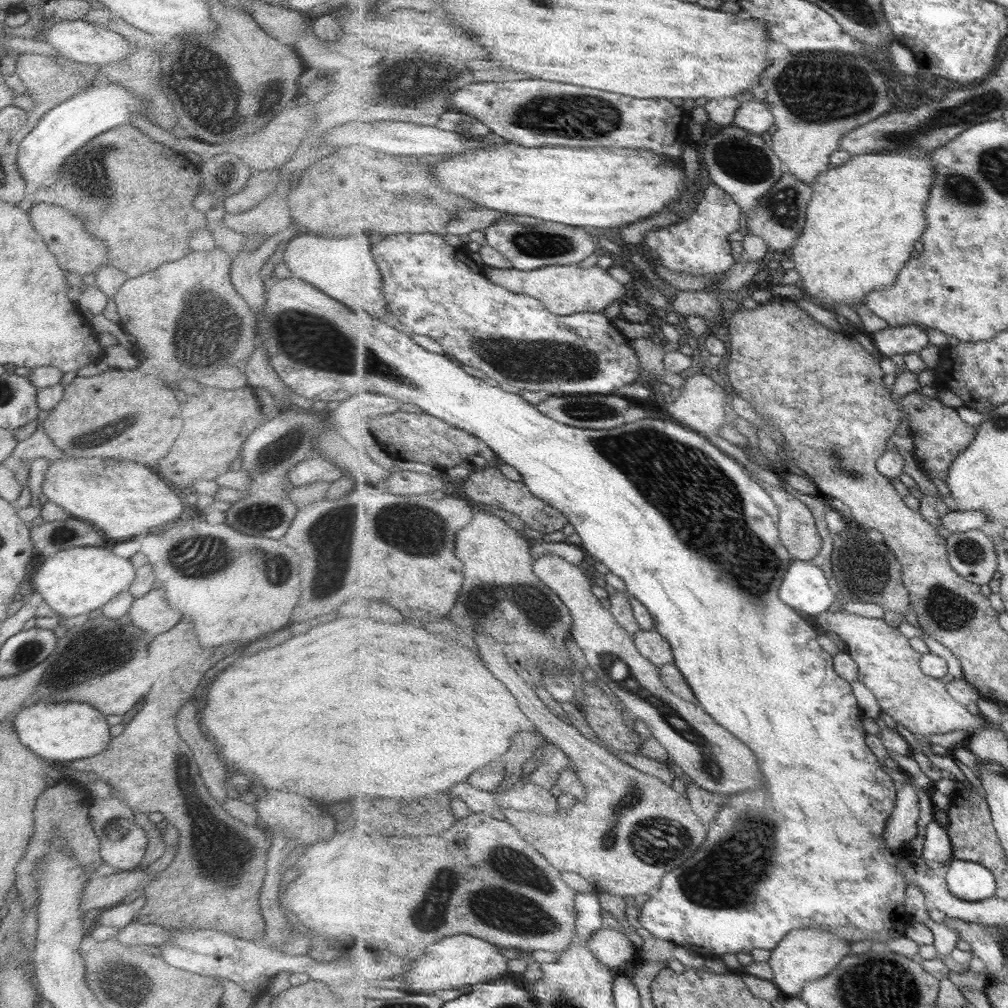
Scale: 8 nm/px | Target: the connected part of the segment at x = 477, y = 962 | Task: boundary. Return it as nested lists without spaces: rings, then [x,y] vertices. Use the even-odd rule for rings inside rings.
[[[468,934],[444,938],[441,942],[427,949],[427,952],[411,962],[412,968],[398,980],[403,980],[410,994],[419,991],[457,990],[462,986],[476,986],[496,983],[504,974],[510,972],[512,964],[501,952],[500,946],[490,941]]]

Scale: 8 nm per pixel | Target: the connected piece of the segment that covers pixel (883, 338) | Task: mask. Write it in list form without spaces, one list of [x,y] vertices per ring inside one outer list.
[[[917,325],[891,326],[877,332],[872,340],[884,358],[892,358],[896,354],[918,353],[930,344],[928,332]]]

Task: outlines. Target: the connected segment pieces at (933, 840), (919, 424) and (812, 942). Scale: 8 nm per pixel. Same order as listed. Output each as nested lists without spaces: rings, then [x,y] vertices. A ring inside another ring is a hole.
[[[936,820],[928,823],[921,857],[941,862],[945,866],[955,859],[952,837],[942,823]]]
[[[920,390],[909,393],[901,398],[905,410],[910,413],[913,428],[915,456],[920,461],[922,470],[929,477],[941,477],[948,480],[952,466],[957,459],[971,448],[974,440],[979,436],[979,426],[968,424],[956,408],[944,404],[940,398],[931,398],[922,394]]]
[[[816,928],[797,929],[780,944],[769,960],[775,970],[774,982],[785,999],[800,997],[809,983],[823,980],[835,971],[851,955],[851,946],[852,943],[841,940],[835,932]]]

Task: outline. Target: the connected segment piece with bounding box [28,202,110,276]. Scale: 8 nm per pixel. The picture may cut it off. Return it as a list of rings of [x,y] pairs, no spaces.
[[[44,202],[34,203],[28,214],[33,227],[42,236],[48,251],[57,258],[62,271],[76,272],[84,276],[96,274],[98,267],[110,264],[107,245],[103,241],[96,240],[96,236],[90,236],[90,232],[84,228],[84,220],[80,220],[79,217],[74,218],[75,214],[68,212],[64,206],[54,206]]]

